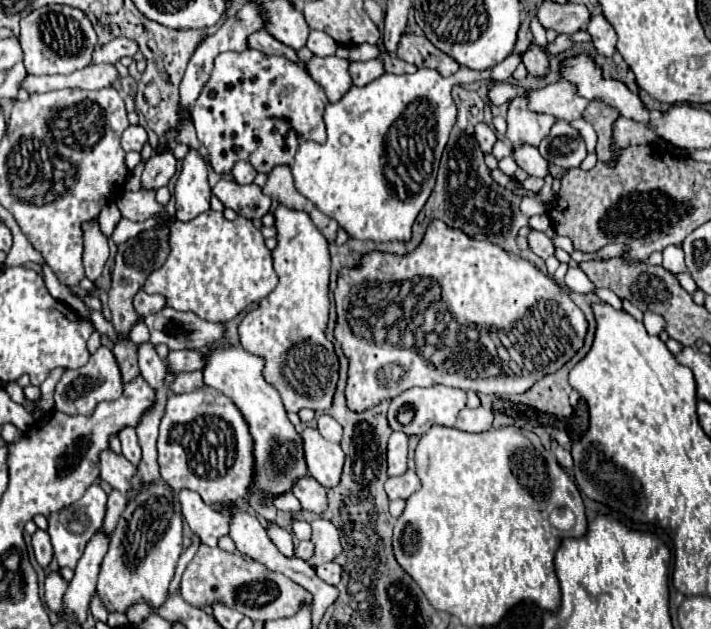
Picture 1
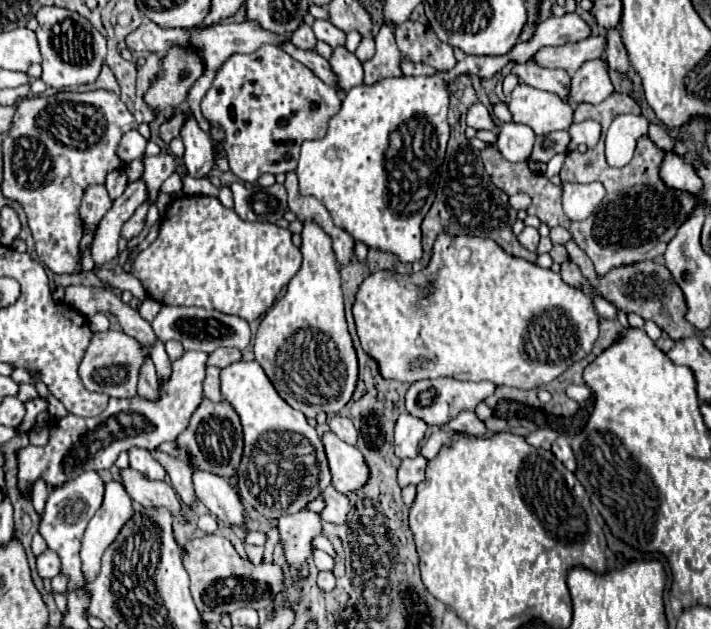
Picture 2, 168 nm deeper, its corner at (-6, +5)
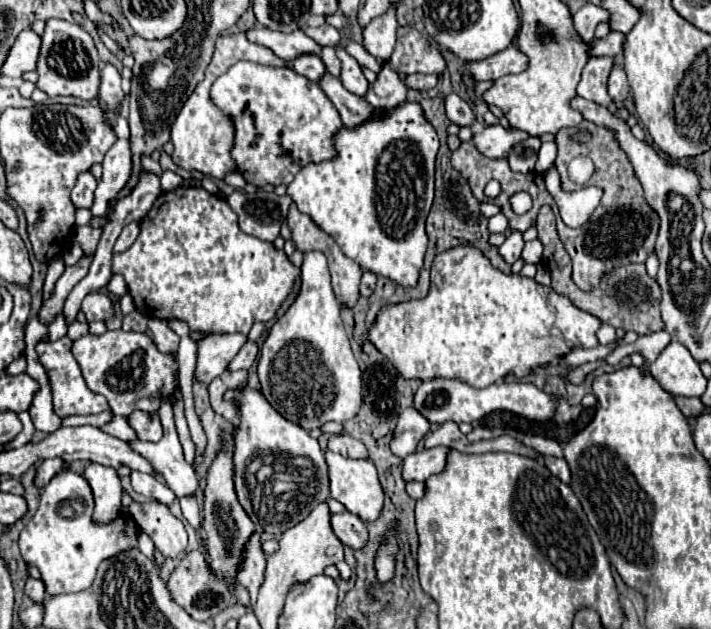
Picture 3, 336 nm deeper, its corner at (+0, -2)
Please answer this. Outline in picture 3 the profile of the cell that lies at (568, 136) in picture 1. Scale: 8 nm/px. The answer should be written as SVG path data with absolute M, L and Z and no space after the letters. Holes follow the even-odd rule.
M528 137L520 145L516 145L512 149L512 153L508 155L508 161L510 161L512 171L518 171L518 173L534 173L536 171L534 167L536 167L540 145L542 145L540 137Z

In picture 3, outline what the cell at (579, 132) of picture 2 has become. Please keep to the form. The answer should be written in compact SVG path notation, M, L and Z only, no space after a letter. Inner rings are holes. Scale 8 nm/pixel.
M550 141L550 143L544 143L544 145L540 147L540 153L538 153L536 171L538 171L538 173L544 173L544 171L548 171L548 169L554 165L556 153L558 153L558 147L556 147L556 143L554 143L554 141Z

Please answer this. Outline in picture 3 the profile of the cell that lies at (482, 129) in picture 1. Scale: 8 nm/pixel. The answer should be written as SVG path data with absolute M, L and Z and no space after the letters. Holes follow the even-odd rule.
M450 93L446 97L446 115L452 123L458 123L458 127L472 127L476 125L476 117L472 107L460 99L456 93Z

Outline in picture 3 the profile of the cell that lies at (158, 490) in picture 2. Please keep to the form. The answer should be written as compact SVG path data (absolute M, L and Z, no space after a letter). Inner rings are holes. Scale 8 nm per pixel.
M134 501L128 505L126 515L130 515L134 523L150 535L150 539L164 557L178 557L180 553L186 551L188 535L184 523L178 517L174 517L164 503Z

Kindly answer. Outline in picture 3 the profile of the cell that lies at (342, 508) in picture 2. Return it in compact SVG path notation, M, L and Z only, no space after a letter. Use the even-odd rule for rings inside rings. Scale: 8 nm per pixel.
M344 511L344 513L336 513L330 517L330 525L334 535L348 547L352 549L360 549L364 547L366 539L368 539L368 531L364 527L364 523L360 521L358 515Z

